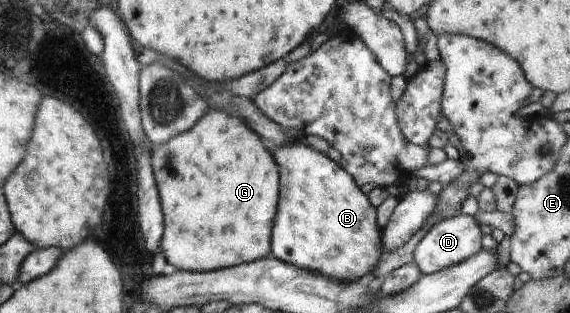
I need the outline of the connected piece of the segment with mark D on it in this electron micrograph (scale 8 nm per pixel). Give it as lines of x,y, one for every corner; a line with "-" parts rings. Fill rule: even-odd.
461,213
434,224
416,246
412,261
418,265
423,275
464,262
484,248
481,245
483,234
479,227
480,224
472,215

